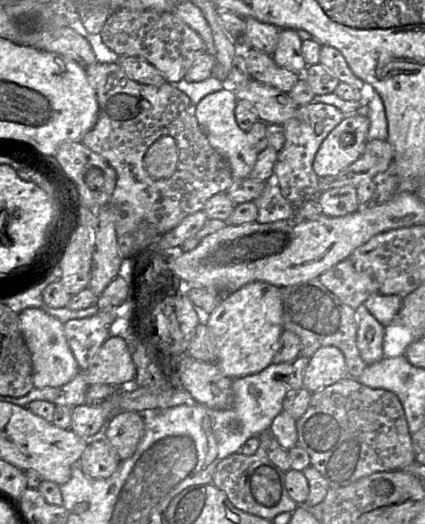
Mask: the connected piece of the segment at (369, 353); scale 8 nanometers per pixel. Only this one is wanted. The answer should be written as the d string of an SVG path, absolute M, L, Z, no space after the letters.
M364 304L356 310L358 331L356 345L362 360L369 366L384 358L385 327L367 310Z

